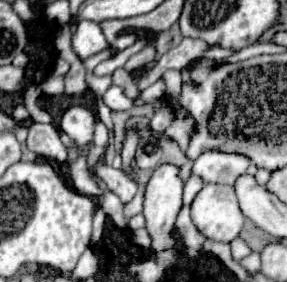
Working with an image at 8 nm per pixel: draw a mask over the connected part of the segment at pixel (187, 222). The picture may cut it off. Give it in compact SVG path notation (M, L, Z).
M182 207L178 219L176 219L176 231L182 239L182 245L184 245L184 251L186 251L186 257L188 259L200 259L202 257L202 243L206 241L206 237L194 227L190 215L190 207Z

